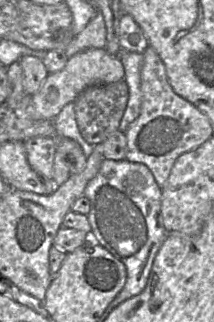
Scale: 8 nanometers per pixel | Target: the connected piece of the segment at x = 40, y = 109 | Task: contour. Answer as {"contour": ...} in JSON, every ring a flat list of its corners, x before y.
{"contour":[[105,48,87,49,70,57,65,67,49,73,40,89,32,96,32,118,53,120,65,105,74,103,87,87,124,80,125,71,118,55,109,54]]}

